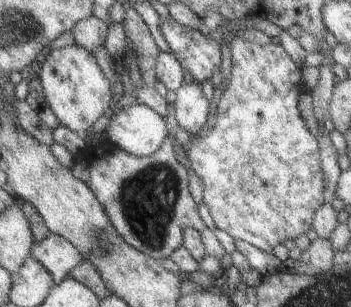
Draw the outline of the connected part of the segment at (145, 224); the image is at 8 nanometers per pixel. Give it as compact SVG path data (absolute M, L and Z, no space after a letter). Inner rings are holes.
M167 136L162 145L150 155L140 157L129 154L123 149L85 146L74 157L70 171L76 179L85 182L97 200L104 206L112 227L123 237L127 244L140 250L151 258L163 260L182 245L184 228L194 228L201 232L206 226L198 211L198 204L189 193L187 168L173 151L173 137Z

